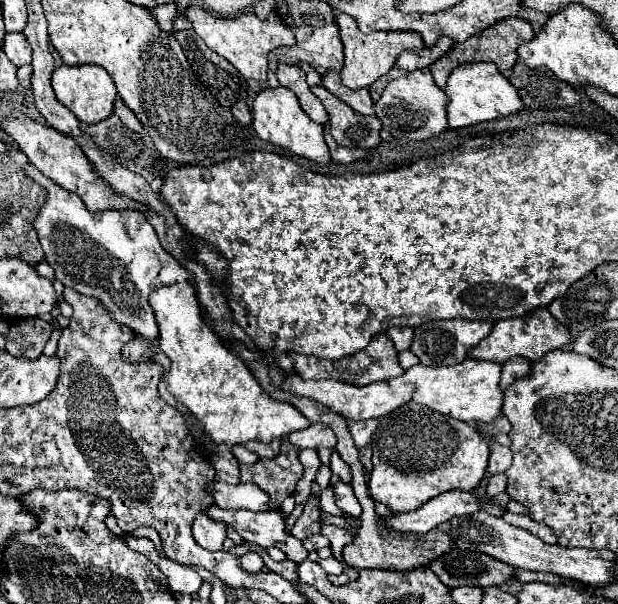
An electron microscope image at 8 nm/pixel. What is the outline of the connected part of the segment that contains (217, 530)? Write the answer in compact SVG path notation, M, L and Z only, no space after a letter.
M203 511L199 517L195 517L193 521L193 537L195 541L211 551L219 551L223 549L223 541L227 537L227 531L223 527L223 523L211 523L211 519L207 519L207 513Z

